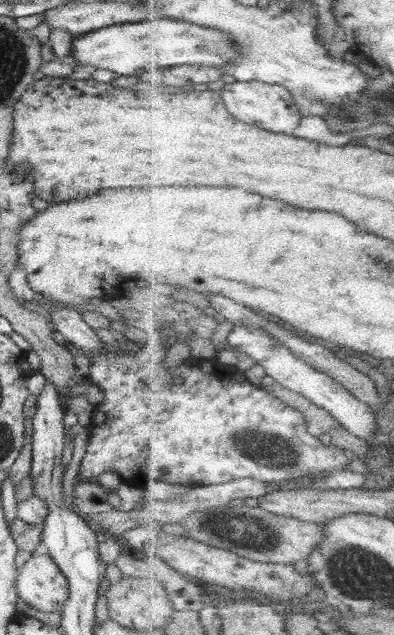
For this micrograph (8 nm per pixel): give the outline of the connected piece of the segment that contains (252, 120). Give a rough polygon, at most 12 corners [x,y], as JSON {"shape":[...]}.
{"shape":[[237,80],[222,92],[235,117],[296,135],[305,119],[284,85]]}

